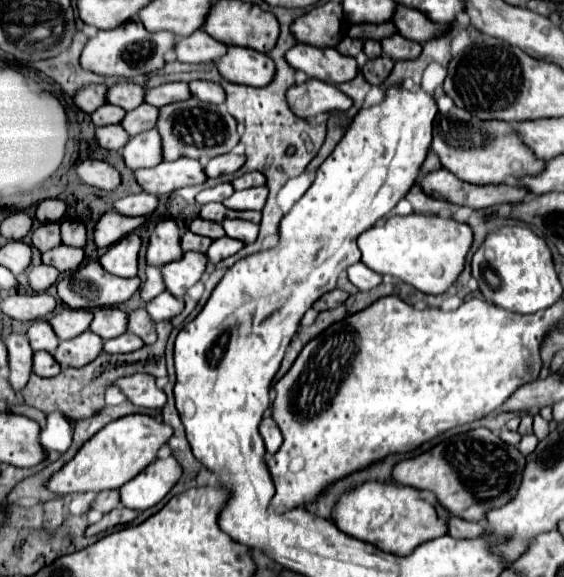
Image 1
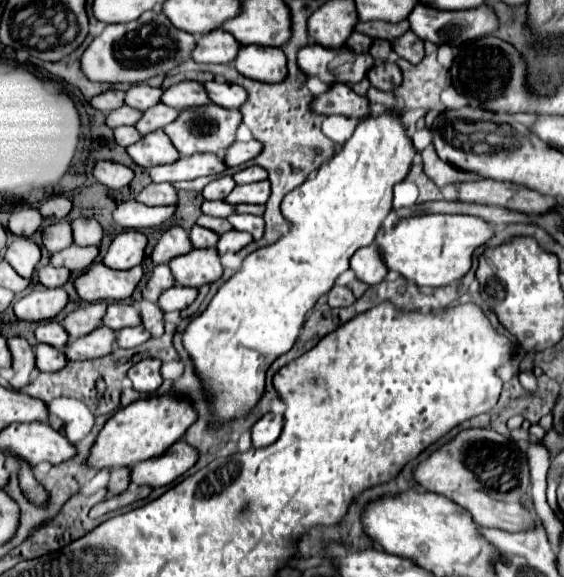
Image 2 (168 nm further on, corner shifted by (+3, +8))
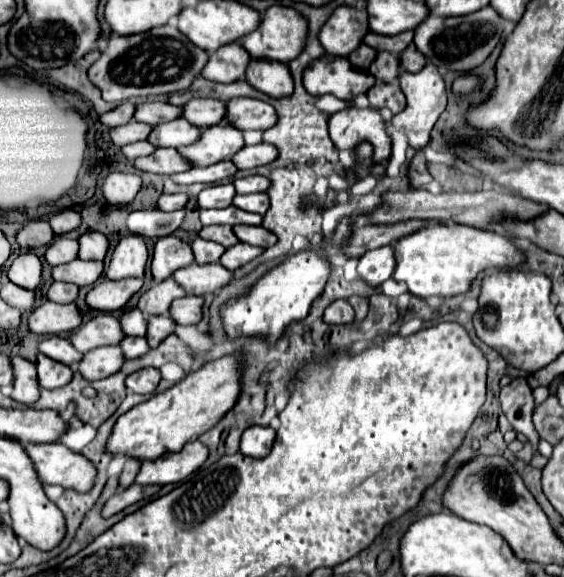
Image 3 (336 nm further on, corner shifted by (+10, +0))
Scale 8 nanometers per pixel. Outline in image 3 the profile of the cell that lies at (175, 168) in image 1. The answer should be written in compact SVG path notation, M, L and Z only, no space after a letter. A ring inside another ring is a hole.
M227 159L227 161L219 161L215 165L209 165L209 167L191 167L189 171L169 175L169 179L179 185L191 185L191 183L211 185L211 183L219 183L227 177L233 177L235 173L237 173L237 167Z

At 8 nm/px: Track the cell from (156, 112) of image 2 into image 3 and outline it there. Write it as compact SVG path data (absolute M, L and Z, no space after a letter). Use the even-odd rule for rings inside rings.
M173 119L165 121L153 127L149 133L149 143L155 147L179 147L179 145L191 145L199 137L199 127L185 123L185 119Z

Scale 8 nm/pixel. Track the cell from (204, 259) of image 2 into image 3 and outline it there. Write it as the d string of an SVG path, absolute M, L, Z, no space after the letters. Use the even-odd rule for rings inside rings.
M191 263L189 267L175 271L173 279L185 289L187 295L205 295L227 285L231 279L231 271L221 267L219 263L213 263L213 265Z

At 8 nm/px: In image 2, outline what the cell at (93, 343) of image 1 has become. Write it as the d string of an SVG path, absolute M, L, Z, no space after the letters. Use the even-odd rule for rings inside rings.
M100 327L86 337L70 341L66 347L66 355L70 361L86 361L110 355L116 345L116 331L110 327Z

